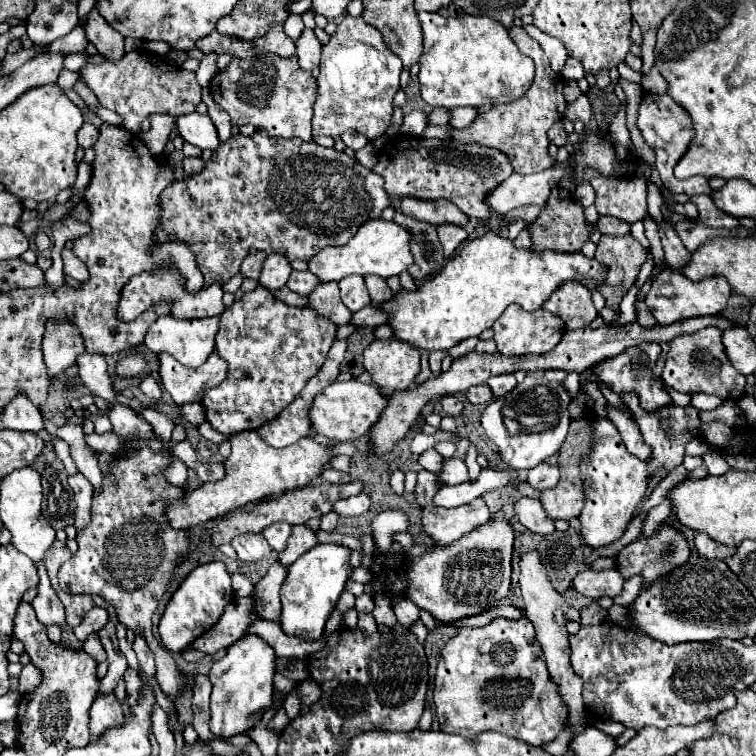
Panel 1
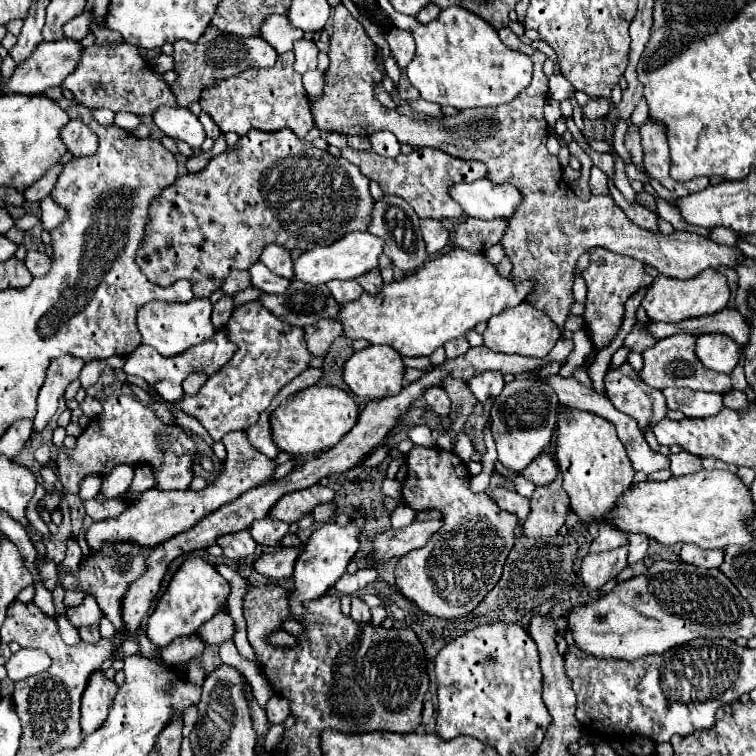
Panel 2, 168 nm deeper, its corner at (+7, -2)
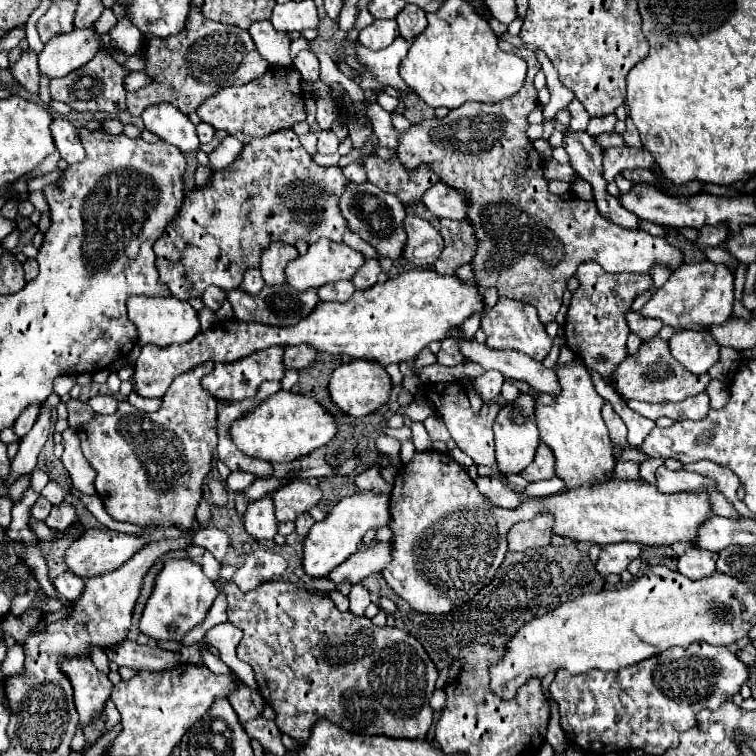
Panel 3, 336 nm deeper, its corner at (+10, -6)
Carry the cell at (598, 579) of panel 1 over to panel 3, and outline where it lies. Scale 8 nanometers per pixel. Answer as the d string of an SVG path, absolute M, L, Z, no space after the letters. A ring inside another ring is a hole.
M615 543L615 545L605 545L601 549L599 561L595 563L595 569L601 577L607 577L611 573L619 575L621 571L627 569L629 561L639 557L641 545L637 543Z

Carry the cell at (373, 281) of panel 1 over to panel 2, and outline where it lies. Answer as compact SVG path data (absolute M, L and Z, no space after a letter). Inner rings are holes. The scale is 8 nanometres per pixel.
M374 269L372 273L364 273L356 279L360 283L360 287L370 293L370 295L376 295L380 289L382 289L382 277L380 277L380 271Z

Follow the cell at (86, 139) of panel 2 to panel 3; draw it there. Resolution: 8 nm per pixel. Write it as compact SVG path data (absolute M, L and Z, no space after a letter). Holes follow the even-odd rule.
M55 117L53 125L51 125L51 133L53 133L55 147L61 153L63 161L67 161L71 165L71 163L79 163L85 159L85 147L79 139L77 127L71 121L67 121L63 117Z

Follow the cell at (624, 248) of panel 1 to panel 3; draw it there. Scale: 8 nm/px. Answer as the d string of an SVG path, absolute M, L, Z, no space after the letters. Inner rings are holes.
M585 261L577 267L575 279L579 281L573 293L567 319L565 319L565 341L571 351L589 367L595 369L609 385L613 385L613 375L621 361L627 357L627 337L629 327L625 313L631 309L635 297L653 289L649 273L607 273L599 263Z

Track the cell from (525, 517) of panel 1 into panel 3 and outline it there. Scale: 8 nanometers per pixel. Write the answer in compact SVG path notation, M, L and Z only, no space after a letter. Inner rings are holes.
M479 477L477 481L477 487L479 491L493 503L493 505L499 505L499 507L505 507L505 509L517 509L521 505L521 495L509 487L507 483L503 483L501 479L495 479L495 477Z

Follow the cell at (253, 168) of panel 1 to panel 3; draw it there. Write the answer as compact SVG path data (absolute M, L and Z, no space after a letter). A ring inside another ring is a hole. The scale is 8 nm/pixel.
M281 129L269 137L253 139L227 169L213 171L207 185L193 187L185 193L177 217L165 227L163 235L153 245L159 283L167 285L173 297L189 301L191 297L201 297L209 285L227 291L237 289L243 281L243 273L249 267L259 267L261 253L273 241L285 241L291 245L295 245L297 239L305 239L309 245L323 237L343 241L347 221L339 209L339 199L347 185L349 179L341 173L341 167L317 165L291 129Z

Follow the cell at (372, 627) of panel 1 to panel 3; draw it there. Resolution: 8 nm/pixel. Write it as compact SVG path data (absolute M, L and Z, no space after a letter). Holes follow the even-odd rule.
M353 585L351 593L349 593L347 597L349 597L349 611L351 611L353 615L365 615L367 605L371 603L369 591L367 591L365 587L361 587L361 585Z

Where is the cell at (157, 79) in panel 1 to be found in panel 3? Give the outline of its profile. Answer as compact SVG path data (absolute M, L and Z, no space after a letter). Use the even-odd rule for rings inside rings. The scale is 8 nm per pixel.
M101 43L99 51L95 53L95 57L87 65L83 65L81 69L69 73L69 77L51 81L51 97L71 105L71 109L75 109L75 111L117 115L117 113L127 109L127 105L125 105L127 89L125 89L123 81L129 73L131 73L129 69L125 69L121 63L117 63L113 59L113 51L107 49L105 43Z

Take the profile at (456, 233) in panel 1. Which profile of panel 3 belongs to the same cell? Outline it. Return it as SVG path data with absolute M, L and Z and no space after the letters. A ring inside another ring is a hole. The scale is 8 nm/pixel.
M409 213L403 221L407 231L405 257L415 267L433 267L443 249L443 239L439 231L425 219Z

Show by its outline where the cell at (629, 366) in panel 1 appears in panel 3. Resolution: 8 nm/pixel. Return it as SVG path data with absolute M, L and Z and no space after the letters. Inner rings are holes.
M633 311L627 313L627 325L629 325L629 329L631 329L639 339L643 339L643 341L645 341L645 339L651 339L653 335L657 335L659 329L663 327L661 321L641 317L641 313L633 313Z

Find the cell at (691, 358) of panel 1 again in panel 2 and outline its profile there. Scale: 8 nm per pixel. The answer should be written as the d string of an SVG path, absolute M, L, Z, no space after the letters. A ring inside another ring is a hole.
M672 335L666 339L656 341L654 347L646 349L642 353L644 367L640 369L640 379L654 389L666 389L666 387L690 387L694 391L714 391L714 393L728 393L730 391L730 375L716 373L710 369L704 369L700 359L694 353L694 335Z

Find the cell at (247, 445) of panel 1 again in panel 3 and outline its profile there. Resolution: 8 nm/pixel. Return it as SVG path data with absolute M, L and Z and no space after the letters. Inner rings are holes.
M91 527L85 529L85 533L71 543L67 549L67 567L79 575L79 577L95 577L95 575L105 575L109 571L115 571L121 567L127 559L131 559L149 539L143 533L123 533L115 529L105 529L105 527Z

